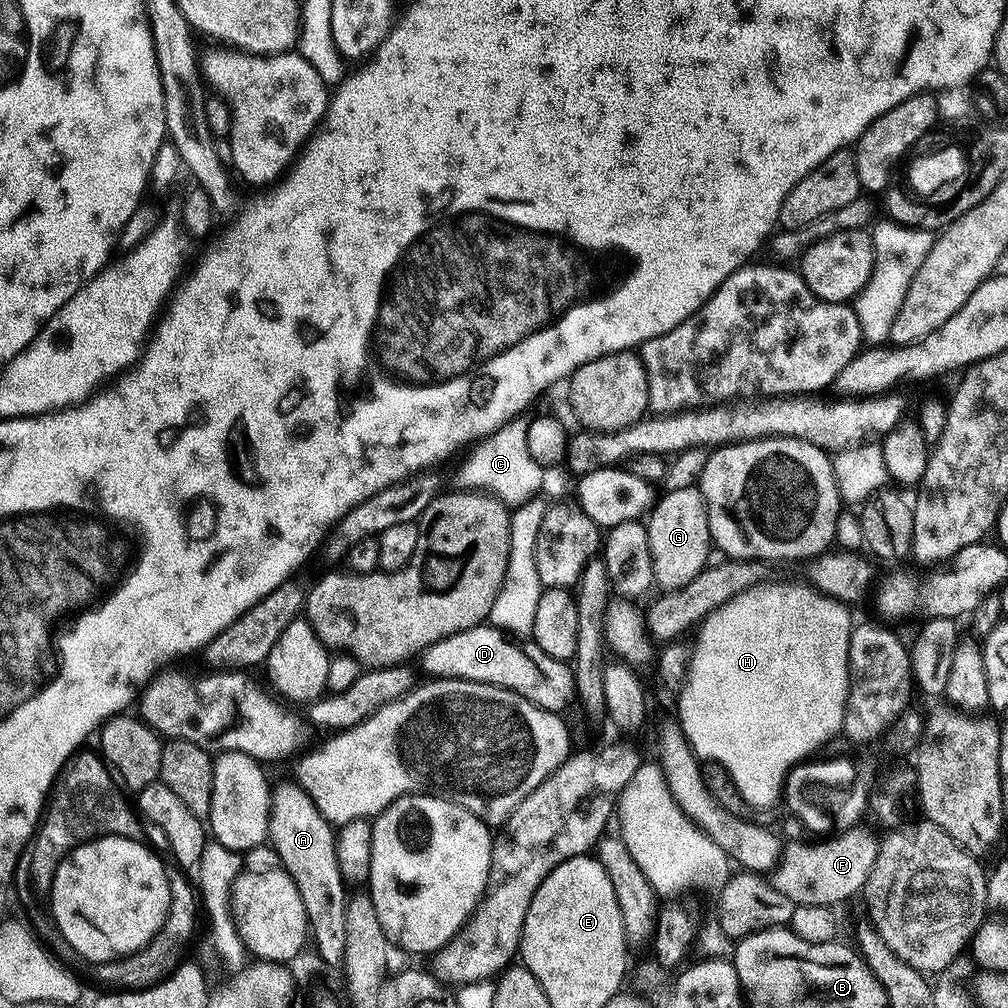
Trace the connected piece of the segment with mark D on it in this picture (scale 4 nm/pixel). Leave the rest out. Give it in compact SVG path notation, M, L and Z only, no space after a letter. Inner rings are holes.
M471 628L434 642L425 652L420 653L418 663L428 675L425 677L504 688L507 692L513 692L530 703L545 708L547 712L563 713L563 708L572 698L574 700L576 682L573 669L565 661L550 658L535 642L529 643L528 649L519 648L515 643L519 644L499 628Z

